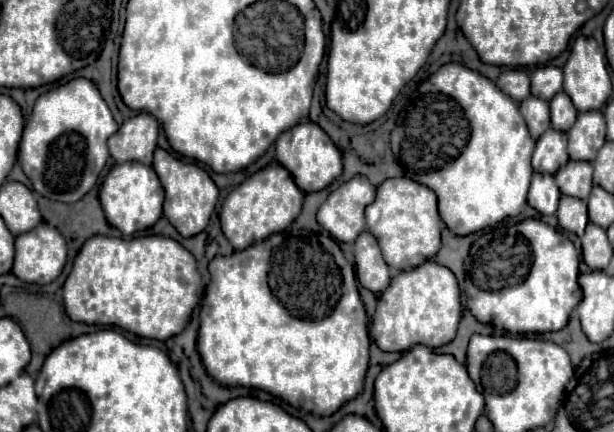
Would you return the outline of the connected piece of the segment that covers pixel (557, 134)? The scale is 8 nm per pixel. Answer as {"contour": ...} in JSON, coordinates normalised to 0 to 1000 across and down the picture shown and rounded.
{"contour":[[[889,303],[873,326],[873,345],[866,359],[866,387],[876,400],[906,400],[925,373],[925,317],[915,303]]]}

